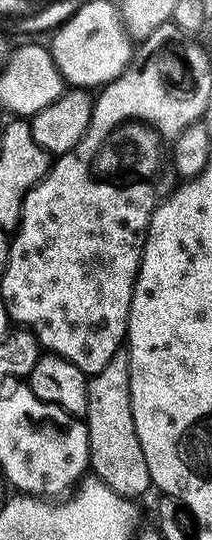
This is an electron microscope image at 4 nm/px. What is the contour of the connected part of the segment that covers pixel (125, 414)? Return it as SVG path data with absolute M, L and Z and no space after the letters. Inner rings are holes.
M120 352L100 368L100 372L89 375L86 383L88 408L84 421L88 428L90 445L89 469L93 477L99 478L112 492L127 500L138 500L141 494L152 490L148 464L144 464L144 452L140 452L140 440L136 440L136 424L132 424L130 403L130 355Z

